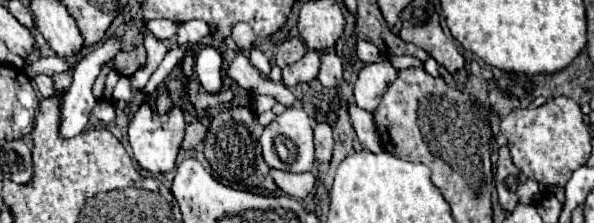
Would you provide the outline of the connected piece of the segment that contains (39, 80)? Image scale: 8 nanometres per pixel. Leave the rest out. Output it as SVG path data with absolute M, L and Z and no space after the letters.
M40 73L40 75L36 75L36 77L32 77L32 81L36 83L36 87L38 87L38 91L42 93L42 97L50 97L52 95L52 79L48 77L48 75L44 75L44 73Z

